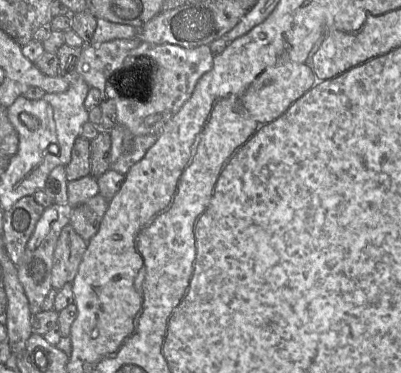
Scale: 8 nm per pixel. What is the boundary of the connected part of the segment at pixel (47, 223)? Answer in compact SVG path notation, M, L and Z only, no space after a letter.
M54 203L44 209L44 213L38 220L35 229L26 244L21 262L17 266L18 279L25 291L32 315L42 311L43 301L52 288L51 271L53 266L54 250L62 228L67 224L70 224L72 209L73 207L68 203Z

